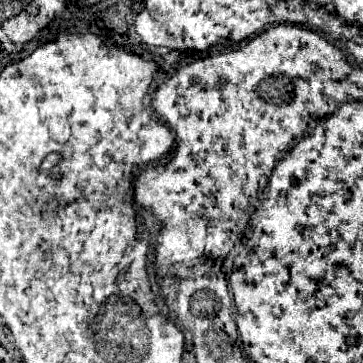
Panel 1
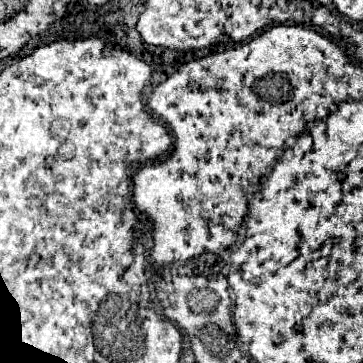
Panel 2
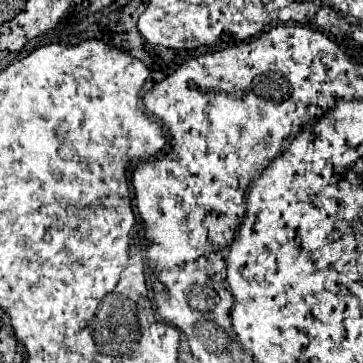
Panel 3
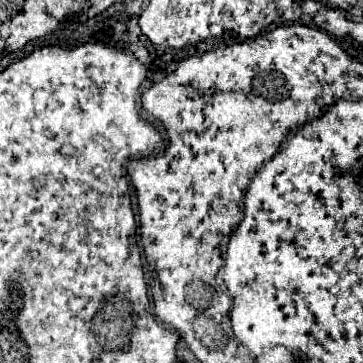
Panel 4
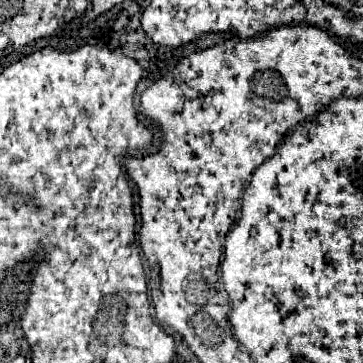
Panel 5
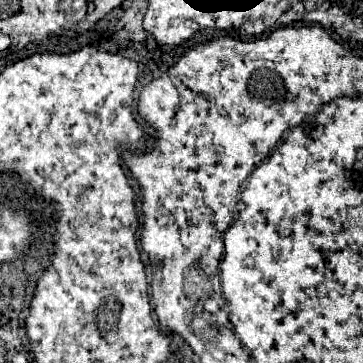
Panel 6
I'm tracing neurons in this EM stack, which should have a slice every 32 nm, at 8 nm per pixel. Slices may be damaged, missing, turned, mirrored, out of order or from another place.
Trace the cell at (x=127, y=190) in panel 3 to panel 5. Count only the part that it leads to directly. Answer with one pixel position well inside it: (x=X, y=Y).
(x=52, y=132)

